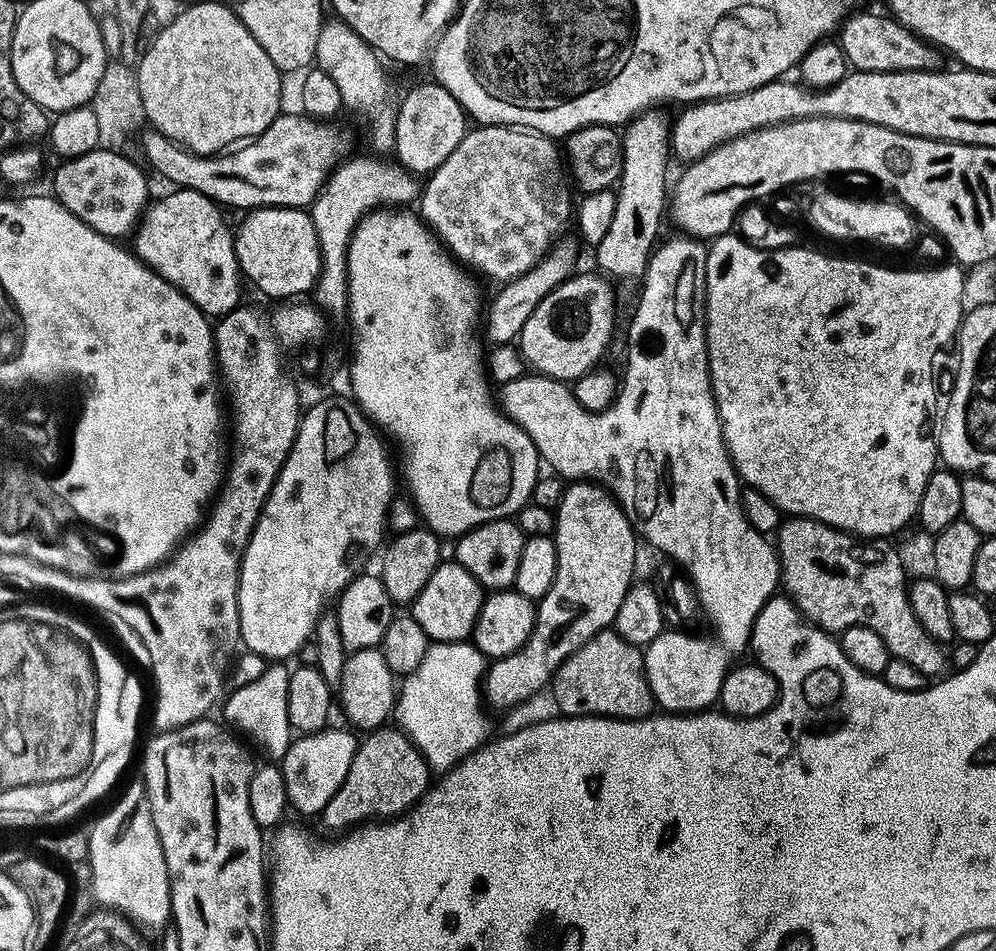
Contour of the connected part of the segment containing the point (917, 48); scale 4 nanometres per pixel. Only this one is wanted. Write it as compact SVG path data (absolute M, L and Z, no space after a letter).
M870 12L851 13L838 32L838 43L847 63L861 72L937 71L941 53L931 44L901 26L893 17Z

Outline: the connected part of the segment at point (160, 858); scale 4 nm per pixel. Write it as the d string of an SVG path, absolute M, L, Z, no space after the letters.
M139 783L132 784L120 796L120 801L109 810L105 816L100 816L96 820L96 825L90 828L88 832L88 858L87 867L92 867L92 896L97 900L97 905L109 906L114 910L128 910L124 908L133 908L136 912L164 912L167 913L170 908L170 885L168 882L168 871L166 870L166 858L162 854L162 842L158 838L158 830L154 826L154 818L150 806L146 802L146 792Z

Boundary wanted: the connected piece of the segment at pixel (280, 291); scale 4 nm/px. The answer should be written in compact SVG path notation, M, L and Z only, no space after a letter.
M253 208L235 229L236 257L240 263L240 271L256 283L260 292L268 296L284 296L280 298L300 298L303 292L311 293L320 277L320 246L318 234L314 230L311 215L302 208Z

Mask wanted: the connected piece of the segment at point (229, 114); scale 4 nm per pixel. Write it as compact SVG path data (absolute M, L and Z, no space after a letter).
M192 4L172 21L169 19L147 46L149 48L143 49L134 72L145 108L145 121L180 147L197 152L199 156L215 156L241 142L261 136L281 115L282 73L231 7Z

